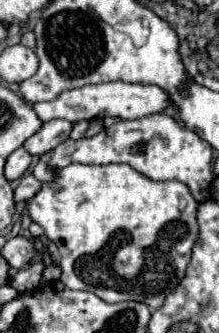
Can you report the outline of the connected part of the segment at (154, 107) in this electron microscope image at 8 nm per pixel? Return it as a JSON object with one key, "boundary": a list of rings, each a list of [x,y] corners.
{"boundary":[[[108,82],[108,84],[82,86],[82,88],[68,90],[68,92],[60,94],[52,102],[32,104],[36,116],[42,122],[48,122],[52,118],[66,118],[70,122],[78,122],[78,120],[92,120],[96,116],[134,120],[134,118],[162,112],[166,106],[168,106],[168,94],[164,94],[164,90],[160,90],[158,86],[140,86],[140,84],[128,84],[128,82]]]}

